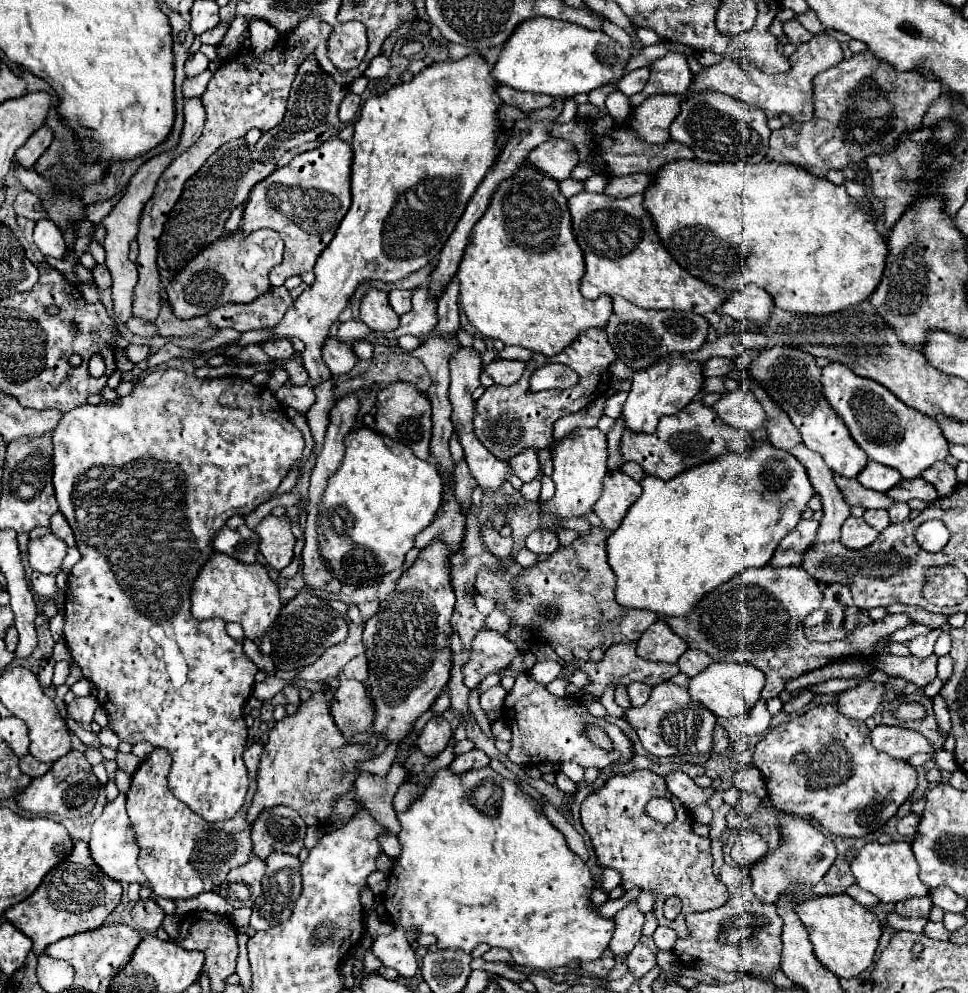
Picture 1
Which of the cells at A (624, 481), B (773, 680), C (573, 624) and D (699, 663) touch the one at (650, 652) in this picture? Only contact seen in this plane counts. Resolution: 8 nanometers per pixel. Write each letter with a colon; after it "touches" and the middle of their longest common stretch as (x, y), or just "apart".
A: apart
B: touches (675, 633)
C: touches (647, 628)
D: touches (680, 655)

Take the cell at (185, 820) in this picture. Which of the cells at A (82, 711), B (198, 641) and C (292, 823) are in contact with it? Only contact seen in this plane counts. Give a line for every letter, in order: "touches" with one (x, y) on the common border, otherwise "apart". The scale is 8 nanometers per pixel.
A: apart
B: touches (188, 805)
C: touches (251, 838)

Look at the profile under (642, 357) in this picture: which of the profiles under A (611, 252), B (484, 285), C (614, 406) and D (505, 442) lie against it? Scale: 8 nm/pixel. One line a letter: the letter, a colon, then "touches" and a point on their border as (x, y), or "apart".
A: touches (658, 309)
B: touches (611, 314)
C: apart
D: touches (610, 343)

